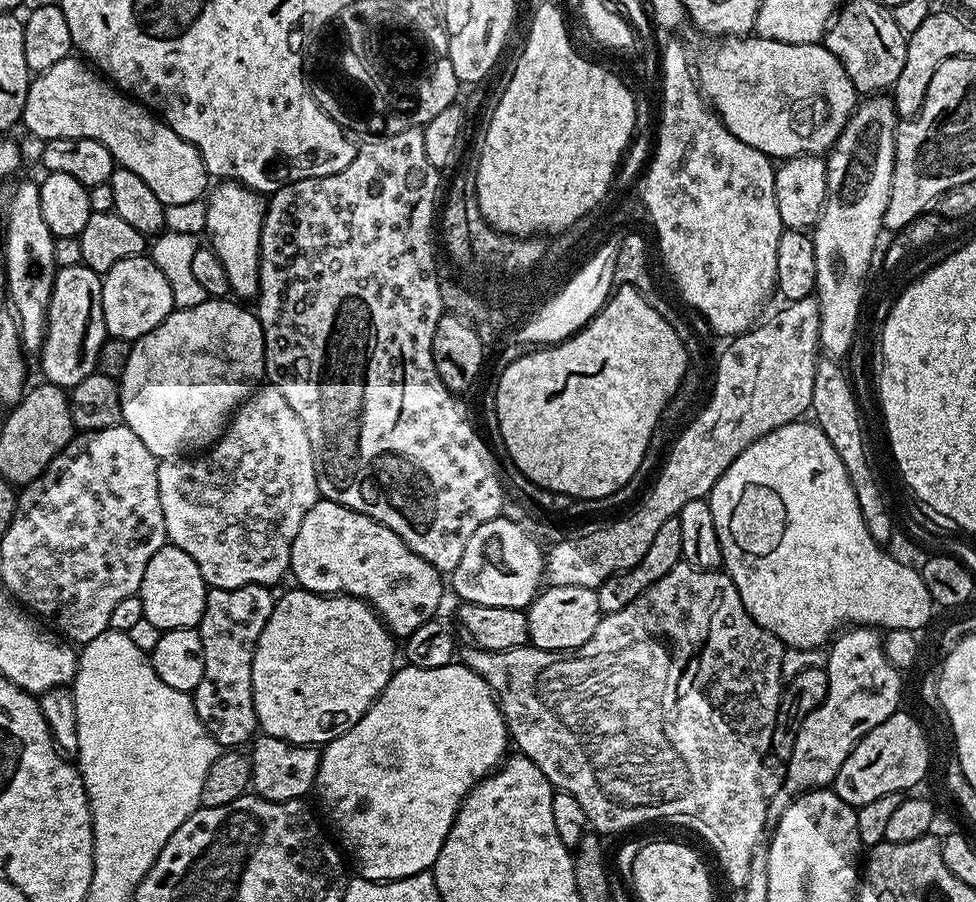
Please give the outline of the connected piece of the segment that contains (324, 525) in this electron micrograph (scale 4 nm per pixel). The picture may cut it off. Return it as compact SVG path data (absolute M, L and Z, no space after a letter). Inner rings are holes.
M323 498L317 499L316 504L310 506L306 518L302 518L302 526L298 526L298 534L290 550L288 566L291 579L296 579L293 581L308 592L323 596L353 596L366 601L396 638L414 634L422 622L433 619L444 600L444 588L446 592L446 580L441 572L426 562L426 558L414 554L414 550L394 534L394 530L374 522L374 518L366 514L358 514L358 510L350 510Z

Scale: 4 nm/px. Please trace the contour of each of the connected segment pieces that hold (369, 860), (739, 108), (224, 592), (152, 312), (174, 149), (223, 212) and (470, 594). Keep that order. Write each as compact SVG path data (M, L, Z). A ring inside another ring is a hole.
M462 662L438 666L438 670L422 670L418 666L405 663L392 673L390 682L382 690L379 698L366 710L366 714L362 714L362 718L358 718L358 722L350 726L346 734L323 745L314 792L315 795L320 795L320 804L324 807L333 830L336 831L335 839L339 847L345 853L352 852L352 860L360 871L357 873L363 879L386 881L410 878L414 874L431 869L433 862L438 858L438 850L442 850L446 834L450 834L450 826L458 814L460 804L479 780L491 776L500 767L509 751L507 748L510 748L510 737L504 716L500 713L500 703L496 701L496 695L492 693L487 682L478 674L474 674L474 670L470 670Z
M749 34L729 36L717 44L720 45L705 58L704 65L701 68L699 65L698 83L709 105L734 138L742 138L746 146L754 146L754 150L762 150L770 158L824 154L836 147L836 139L856 111L858 93L842 62L823 43L787 44Z
M262 584L208 588L204 613L198 625L204 673L191 698L202 726L206 726L208 733L222 746L247 745L258 732L252 701L252 667L258 638L262 630L266 630L266 622L270 622L274 603L272 592L271 587Z
M147 255L122 258L122 262L110 266L110 270L103 273L102 279L102 314L109 336L135 342L174 311L170 283Z
M75 55L67 56L62 62L54 62L54 66L39 73L29 83L22 124L23 127L28 127L40 142L54 138L94 138L102 142L102 146L110 150L113 161L119 167L138 174L165 206L194 202L209 191L210 177L199 150L178 134L174 134L168 124L153 115L143 104L113 87L91 63Z
M220 182L207 193L206 203L206 236L212 239L209 240L210 246L218 258L222 258L229 289L237 292L237 297L255 297L260 291L260 231L264 221L265 197L243 184Z
M501 514L478 526L470 534L470 542L466 542L462 562L450 573L451 591L453 588L465 604L527 609L541 591L545 579L545 549L524 529L523 523L516 521L515 524L506 517Z

